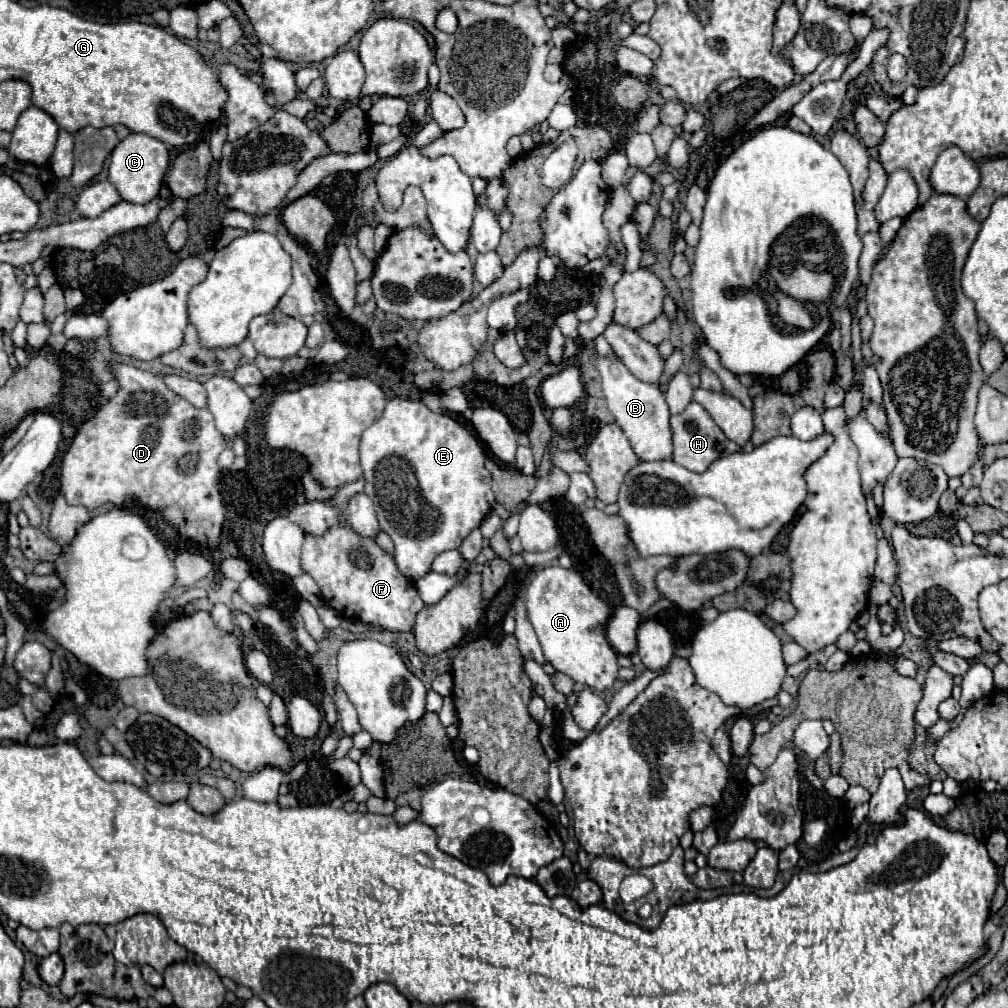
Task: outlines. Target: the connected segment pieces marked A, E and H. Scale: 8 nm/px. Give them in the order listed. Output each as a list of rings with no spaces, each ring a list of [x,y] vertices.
[[[558,565],[538,571],[526,591],[526,605],[544,657],[554,665],[556,671],[594,691],[614,687],[620,665],[618,653],[606,639],[606,623],[612,611],[608,603],[600,599],[576,571]]]
[[[392,399],[392,401],[388,401],[382,415],[362,433],[362,439],[360,439],[360,463],[362,463],[362,471],[364,471],[364,479],[366,479],[366,489],[364,491],[376,505],[376,515],[378,515],[382,531],[388,533],[392,537],[392,541],[394,541],[394,547],[396,547],[396,557],[394,559],[396,559],[396,565],[398,565],[400,573],[406,575],[410,581],[418,581],[420,577],[430,573],[432,559],[442,551],[458,549],[460,543],[464,541],[464,537],[468,537],[470,531],[478,529],[482,525],[482,521],[488,517],[488,513],[494,509],[496,501],[494,501],[494,493],[490,489],[490,473],[486,471],[484,461],[486,461],[486,453],[484,453],[482,445],[478,443],[478,439],[466,427],[462,427],[448,413],[434,413],[424,403],[412,401],[412,399]]]
[[[696,401],[688,403],[688,407],[670,417],[670,427],[672,427],[672,435],[674,435],[674,457],[672,461],[694,471],[694,473],[702,473],[708,469],[708,465],[724,455],[732,455],[736,451],[740,451],[740,447],[736,443],[732,443],[730,439],[724,437],[724,433],[720,431],[720,427],[716,427],[716,423],[712,421],[712,417],[708,415],[708,411],[698,405]]]

